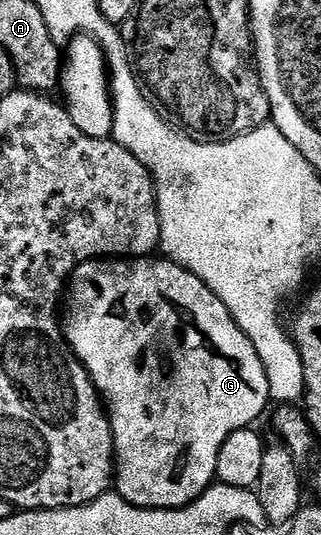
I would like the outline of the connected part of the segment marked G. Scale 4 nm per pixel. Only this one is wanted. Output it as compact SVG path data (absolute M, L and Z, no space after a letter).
M102 257L99 259L89 259L83 265L79 265L73 271L73 274L70 275L67 284L67 303L68 299L69 308L66 311L64 308L63 311L63 334L68 350L77 356L77 360L85 366L85 371L91 377L91 381L97 386L97 394L101 396L104 410L109 417L109 424L113 430L116 494L122 495L131 505L147 507L155 511L172 511L194 503L208 487L214 486L217 479L217 458L219 457L219 449L223 449L223 441L227 441L227 437L231 437L231 433L252 428L254 426L253 422L264 413L265 406L270 406L271 400L269 398L269 386L267 385L267 373L263 369L263 361L259 361L259 353L255 353L255 345L251 345L251 341L247 341L243 329L239 329L239 325L235 325L231 313L227 313L227 305L223 305L223 301L219 301L219 297L215 297L215 293L211 293L211 289L207 289L207 285L203 285L203 281L199 281L199 277L195 277L187 269L175 265L170 259L164 257Z

